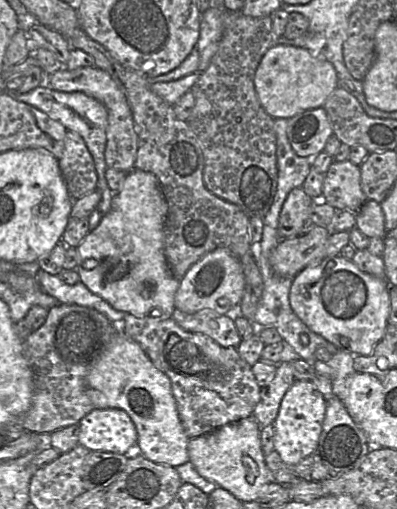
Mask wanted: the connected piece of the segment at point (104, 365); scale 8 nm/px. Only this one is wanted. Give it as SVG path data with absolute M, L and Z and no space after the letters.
M116 330L114 336L112 339L108 342L104 350L101 352L101 354L97 357L96 362L90 369L88 375L87 375L87 395L91 399L93 405L95 408L119 408L124 410L131 420L133 421L136 430L137 430L137 443L136 446L139 448L140 453L145 456L147 459L159 463L159 464L165 464L169 465L172 467L177 467L179 465L182 465L186 462L189 461L189 454L188 454L188 442L190 438L186 435L184 428L182 426L179 414L178 414L178 409L177 409L177 404L176 400L173 396L172 393L172 387L171 387L171 382L170 379L166 374L158 370L152 363L152 361L149 359L149 357L146 355L146 353L143 351L141 346L135 342L134 340L128 338L125 336L121 330Z

